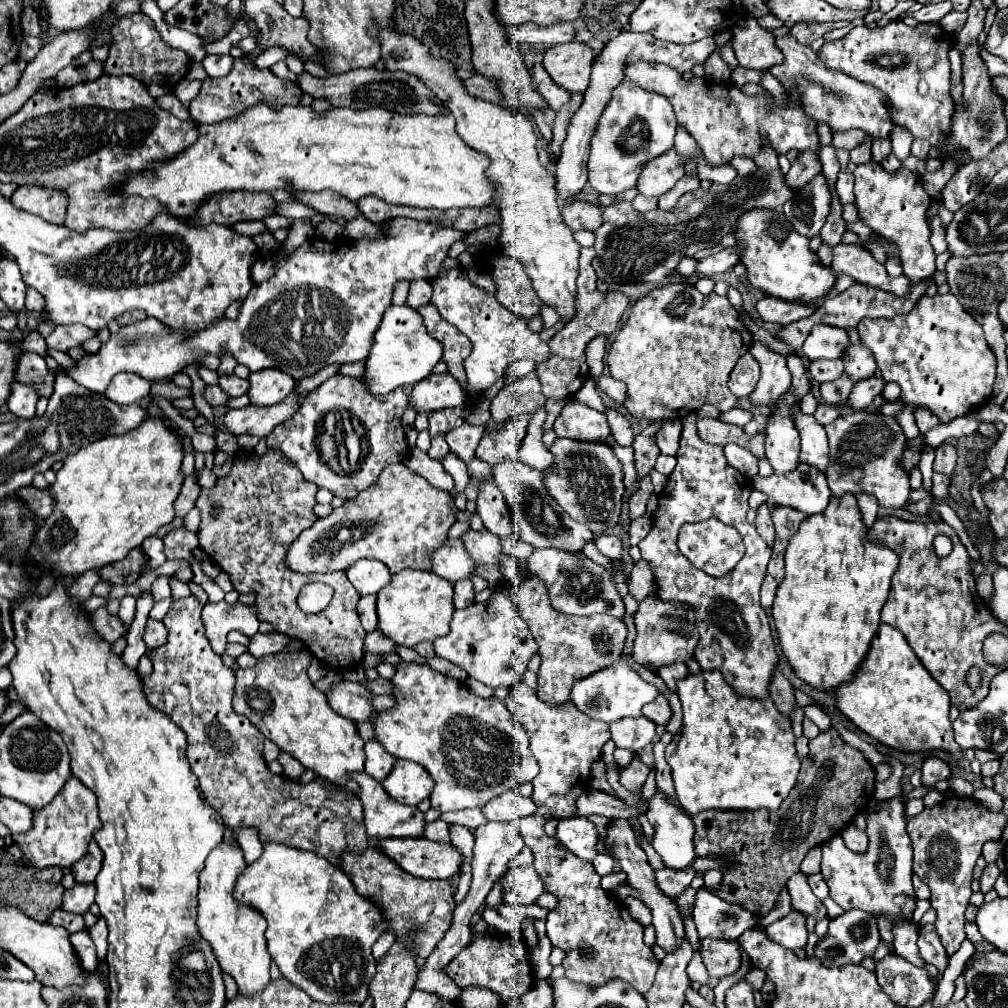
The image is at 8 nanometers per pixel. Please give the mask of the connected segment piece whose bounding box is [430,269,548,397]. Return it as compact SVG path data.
M450 269L446 275L434 279L432 287L434 295L430 303L436 305L442 319L446 319L472 341L472 353L464 359L468 393L472 397L478 397L486 389L490 389L504 375L506 367L512 361L532 359L534 363L542 363L548 357L548 345L538 337L538 333L530 331L528 321L510 313L510 309L498 303L494 295L472 285L466 279L464 269Z

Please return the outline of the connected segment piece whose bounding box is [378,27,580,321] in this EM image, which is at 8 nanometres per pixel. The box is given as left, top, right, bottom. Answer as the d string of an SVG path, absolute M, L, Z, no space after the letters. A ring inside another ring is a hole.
M396 27L382 29L378 33L382 47L382 61L390 71L406 71L418 75L420 81L446 101L446 109L456 119L456 131L472 149L488 155L490 165L486 169L488 181L494 185L494 203L501 219L498 239L502 252L512 255L530 277L538 297L560 313L560 319L570 321L574 317L576 277L580 245L574 241L570 227L562 221L556 195L554 175L538 161L538 135L532 121L510 107L498 107L488 101L478 101L462 89L462 79L456 77L456 69L430 57L430 51L422 41L410 37Z

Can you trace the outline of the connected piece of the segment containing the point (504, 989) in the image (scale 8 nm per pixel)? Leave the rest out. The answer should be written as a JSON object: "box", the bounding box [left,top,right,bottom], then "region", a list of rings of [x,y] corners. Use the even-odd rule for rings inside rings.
{"box":[442,933,534,1001],"region":[[[488,933],[486,937],[480,937],[478,941],[470,943],[442,971],[460,989],[468,989],[468,987],[490,989],[490,991],[498,993],[504,1001],[514,1001],[514,999],[522,997],[524,993],[530,991],[530,985],[534,983],[528,949],[520,941],[516,941],[508,935],[494,935],[494,933]]]}

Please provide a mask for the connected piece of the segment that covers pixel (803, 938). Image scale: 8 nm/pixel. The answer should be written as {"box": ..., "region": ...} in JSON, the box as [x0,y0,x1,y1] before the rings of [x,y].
{"box":[766,911,808,951],"region":[[[790,911],[780,921],[768,925],[766,935],[772,941],[784,945],[786,949],[792,949],[792,951],[794,949],[806,949],[806,941],[808,941],[806,917],[802,917],[802,913],[798,913],[798,911]]]}

